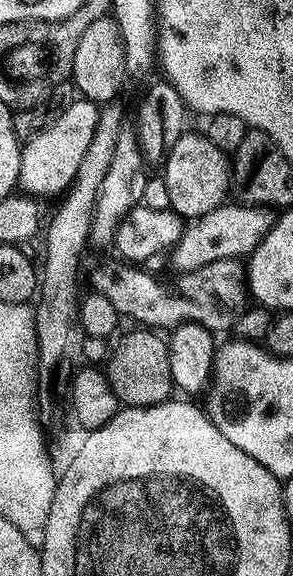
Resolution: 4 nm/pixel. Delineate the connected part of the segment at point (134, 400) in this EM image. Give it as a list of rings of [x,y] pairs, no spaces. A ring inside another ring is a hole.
[[[135,329],[128,335],[120,334],[118,336],[119,344],[110,348],[109,354],[105,360],[105,374],[113,393],[119,399],[123,407],[152,407],[158,403],[168,402],[172,398],[173,384],[171,382],[171,370],[169,369],[169,349],[167,348],[167,339],[164,336],[155,334],[151,329]]]

